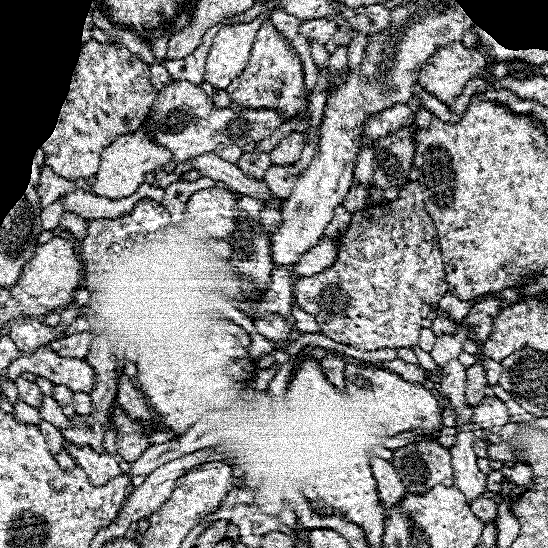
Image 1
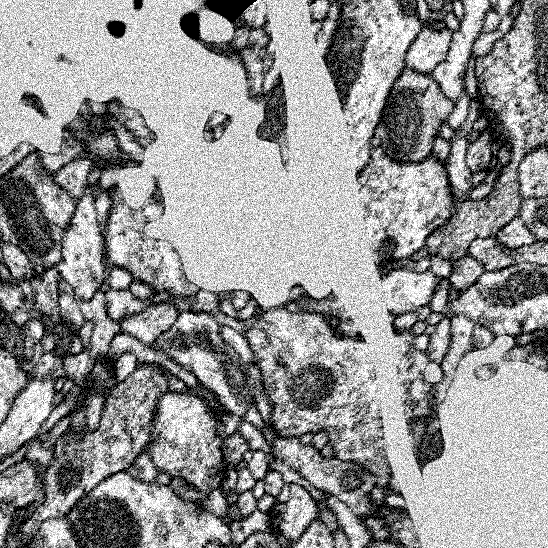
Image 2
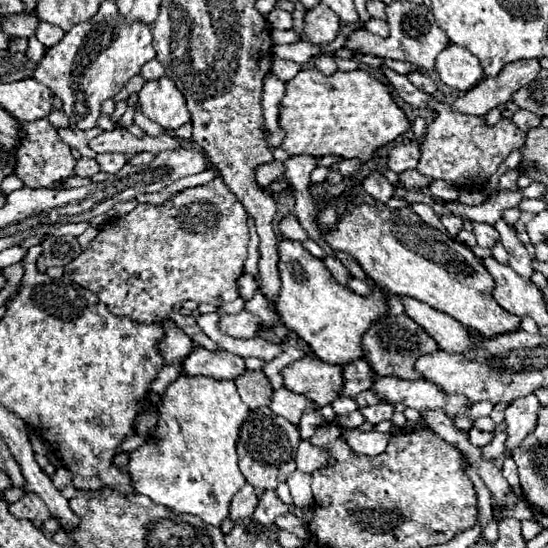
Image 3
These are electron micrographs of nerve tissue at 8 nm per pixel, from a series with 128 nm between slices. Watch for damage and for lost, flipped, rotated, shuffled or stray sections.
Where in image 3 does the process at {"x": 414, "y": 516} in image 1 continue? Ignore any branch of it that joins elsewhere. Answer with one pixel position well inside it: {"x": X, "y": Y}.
{"x": 504, "y": 368}

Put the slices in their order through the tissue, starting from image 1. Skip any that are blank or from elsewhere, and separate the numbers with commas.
1, 3, 2

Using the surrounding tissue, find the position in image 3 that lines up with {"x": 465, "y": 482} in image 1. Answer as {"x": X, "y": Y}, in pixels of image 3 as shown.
{"x": 392, "y": 387}

